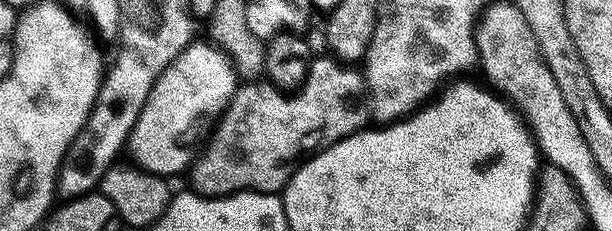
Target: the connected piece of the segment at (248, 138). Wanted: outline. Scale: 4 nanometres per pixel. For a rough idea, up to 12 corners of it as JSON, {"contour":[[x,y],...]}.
{"contour":[[313,59],[244,82],[190,169],[197,196],[283,193],[369,123],[366,76]]}

